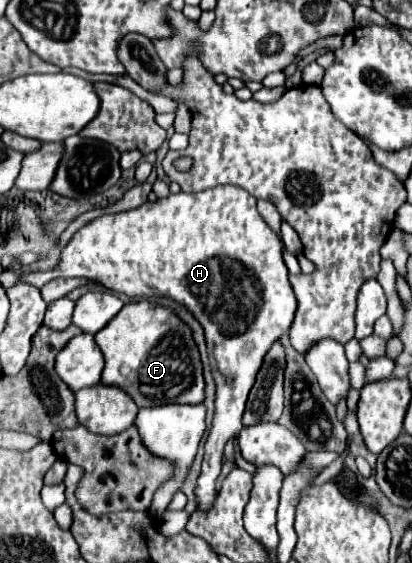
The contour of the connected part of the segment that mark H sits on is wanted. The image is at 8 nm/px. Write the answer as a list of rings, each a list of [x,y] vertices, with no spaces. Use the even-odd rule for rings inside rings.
[[[223,186],[197,194],[169,194],[163,200],[145,202],[143,206],[127,212],[107,214],[85,224],[61,252],[61,262],[51,270],[51,280],[57,276],[83,276],[95,278],[95,282],[105,288],[127,294],[129,298],[149,298],[149,294],[171,298],[183,304],[205,330],[207,354],[215,362],[215,366],[211,366],[215,378],[215,414],[205,442],[203,470],[195,490],[199,508],[211,508],[217,492],[215,478],[221,470],[223,446],[243,428],[241,416],[263,356],[277,338],[289,332],[297,310],[297,298],[283,262],[281,238],[263,222],[255,202],[257,200],[245,190],[237,190],[237,186]]]

